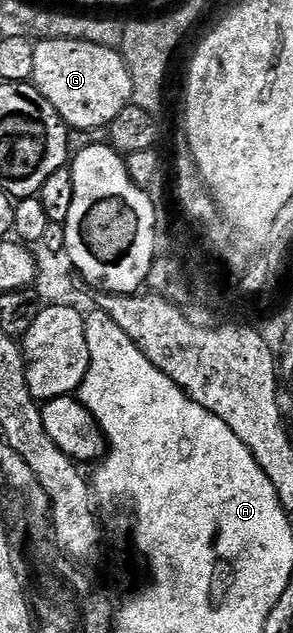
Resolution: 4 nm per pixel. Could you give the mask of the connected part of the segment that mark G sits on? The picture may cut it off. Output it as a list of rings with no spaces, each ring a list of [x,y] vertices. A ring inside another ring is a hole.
[[[48,40],[35,43],[31,81],[56,108],[69,129],[94,130],[109,127],[131,105],[132,78],[121,51],[84,41]]]

